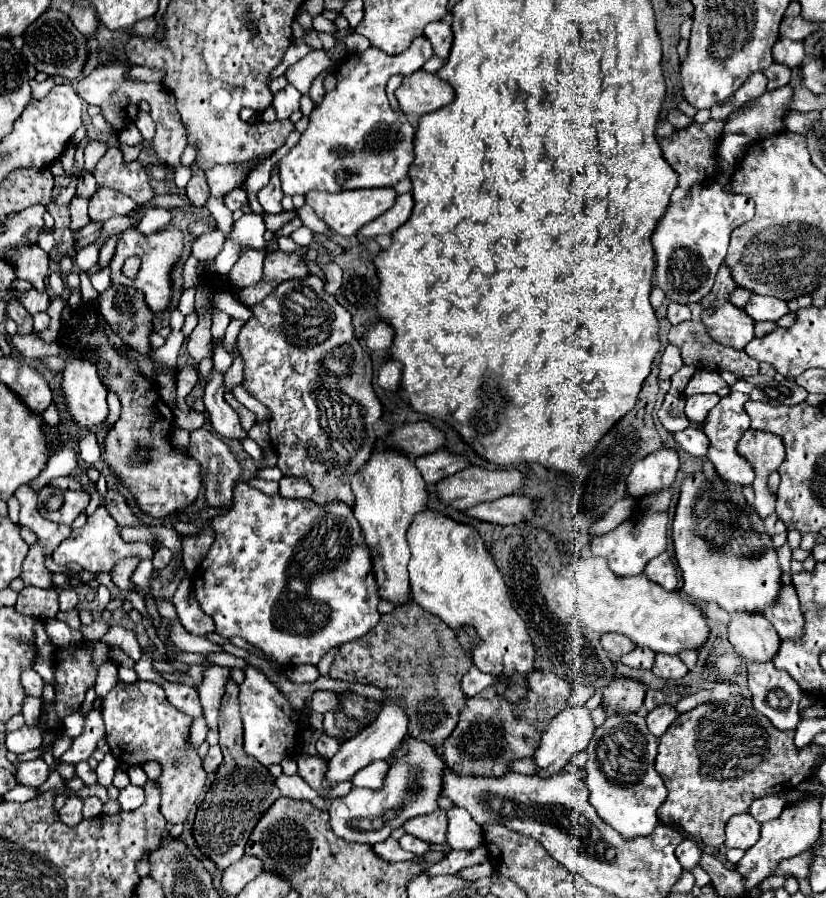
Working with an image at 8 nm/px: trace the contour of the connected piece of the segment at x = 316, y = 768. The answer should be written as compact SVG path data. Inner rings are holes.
M301 755L297 759L297 773L311 789L319 791L319 787L323 787L323 775L327 773L327 761L321 757Z

